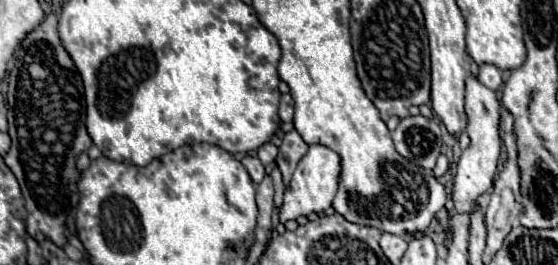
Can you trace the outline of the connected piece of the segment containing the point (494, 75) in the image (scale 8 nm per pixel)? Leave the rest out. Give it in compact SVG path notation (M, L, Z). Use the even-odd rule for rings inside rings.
M481 65L477 77L479 77L479 81L481 81L485 87L489 87L489 89L493 89L493 91L497 91L497 89L501 87L501 83L503 83L501 71L499 71L495 65Z

